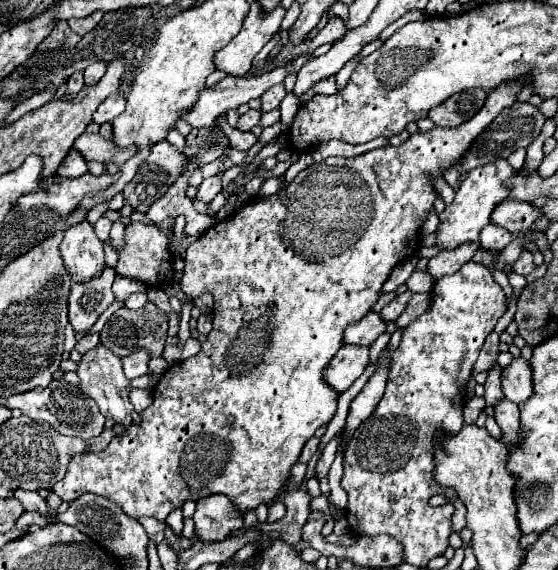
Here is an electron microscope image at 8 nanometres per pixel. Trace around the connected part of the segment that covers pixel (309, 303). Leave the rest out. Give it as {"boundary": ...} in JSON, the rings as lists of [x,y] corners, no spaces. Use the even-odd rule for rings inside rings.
{"boundary":[[[521,78],[505,82],[501,86],[497,86],[495,90],[489,92],[485,106],[465,124],[457,126],[457,128],[431,128],[429,132],[417,132],[413,134],[407,142],[403,142],[401,146],[385,146],[385,148],[377,148],[371,152],[365,152],[357,158],[327,158],[323,162],[315,162],[309,168],[305,168],[289,186],[287,190],[277,196],[269,196],[269,198],[259,198],[259,200],[251,200],[245,208],[235,210],[233,214],[229,214],[225,220],[221,220],[219,224],[213,224],[203,236],[197,238],[197,242],[193,242],[187,248],[187,258],[185,258],[185,270],[183,276],[179,280],[179,286],[185,294],[193,296],[193,294],[213,294],[213,330],[207,334],[207,340],[201,344],[201,350],[179,362],[173,364],[159,380],[159,384],[153,388],[153,404],[141,412],[141,424],[139,426],[131,426],[123,432],[121,438],[113,438],[109,442],[109,446],[103,452],[87,452],[81,456],[75,456],[75,460],[69,464],[69,472],[67,476],[55,484],[55,492],[61,496],[61,500],[71,502],[77,496],[81,496],[83,492],[93,492],[93,494],[101,494],[101,496],[109,496],[113,502],[121,504],[121,508],[125,510],[125,514],[129,514],[131,518],[143,518],[143,516],[153,516],[157,520],[165,520],[167,514],[173,508],[179,508],[185,500],[199,500],[201,496],[209,496],[209,494],[225,494],[229,496],[237,508],[241,508],[241,512],[245,512],[247,508],[257,508],[261,502],[271,502],[273,498],[277,498],[289,478],[289,470],[291,466],[297,462],[305,442],[315,434],[315,430],[319,426],[325,426],[337,410],[337,400],[339,400],[339,392],[335,388],[331,388],[325,378],[323,378],[323,370],[327,368],[327,364],[331,362],[331,358],[337,354],[337,350],[343,346],[343,332],[349,324],[359,322],[367,312],[371,312],[373,304],[379,298],[379,292],[385,284],[385,280],[389,278],[391,270],[407,256],[413,256],[413,252],[419,250],[419,228],[423,226],[423,222],[427,220],[429,212],[433,210],[433,202],[437,198],[437,190],[431,182],[431,176],[443,176],[443,172],[451,166],[455,166],[465,152],[469,152],[469,148],[473,146],[473,142],[477,140],[477,136],[495,120],[495,116],[509,104],[515,104],[519,92],[523,90],[525,82],[521,82]],[[343,170],[347,170],[353,176],[345,176]]]}

